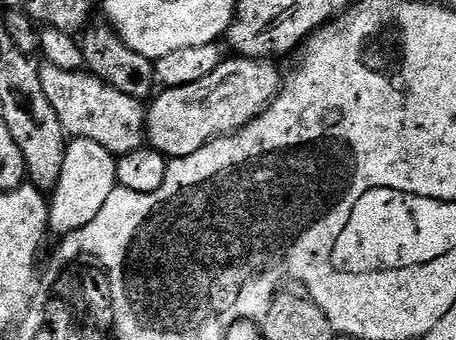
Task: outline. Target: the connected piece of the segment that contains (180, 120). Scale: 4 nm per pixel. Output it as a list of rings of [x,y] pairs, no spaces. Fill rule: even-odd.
[[[234,56],[194,84],[163,89],[146,112],[146,138],[151,149],[169,159],[185,158],[213,139],[248,126],[283,90],[284,76],[276,64],[267,59]]]

